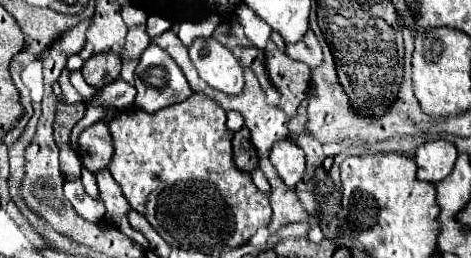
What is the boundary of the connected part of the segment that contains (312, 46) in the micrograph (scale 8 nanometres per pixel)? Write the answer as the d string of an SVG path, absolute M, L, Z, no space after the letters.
M307 30L307 36L303 36L303 40L299 44L285 44L285 52L293 60L305 62L309 68L317 68L323 60L321 46L319 46L313 30Z

